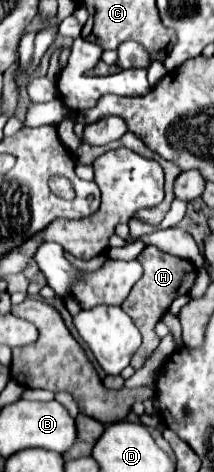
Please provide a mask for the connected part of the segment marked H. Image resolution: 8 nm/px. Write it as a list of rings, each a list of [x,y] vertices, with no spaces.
[[[145,246],[145,250],[137,256],[137,262],[143,266],[143,276],[133,286],[133,290],[129,292],[129,296],[125,298],[121,308],[131,316],[131,320],[135,322],[135,326],[139,328],[139,332],[143,336],[143,344],[135,352],[135,356],[151,356],[157,350],[157,346],[159,346],[159,338],[153,332],[155,324],[169,310],[169,306],[171,306],[175,296],[189,294],[189,290],[191,290],[191,286],[193,286],[193,282],[197,278],[197,268],[189,260],[165,254],[159,248],[155,248],[155,246]]]

